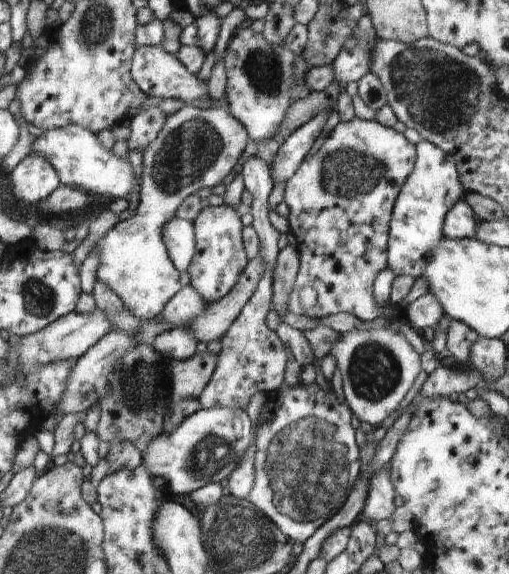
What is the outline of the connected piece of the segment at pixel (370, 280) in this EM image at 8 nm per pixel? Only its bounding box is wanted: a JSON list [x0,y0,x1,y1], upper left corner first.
[284,116,416,320]

